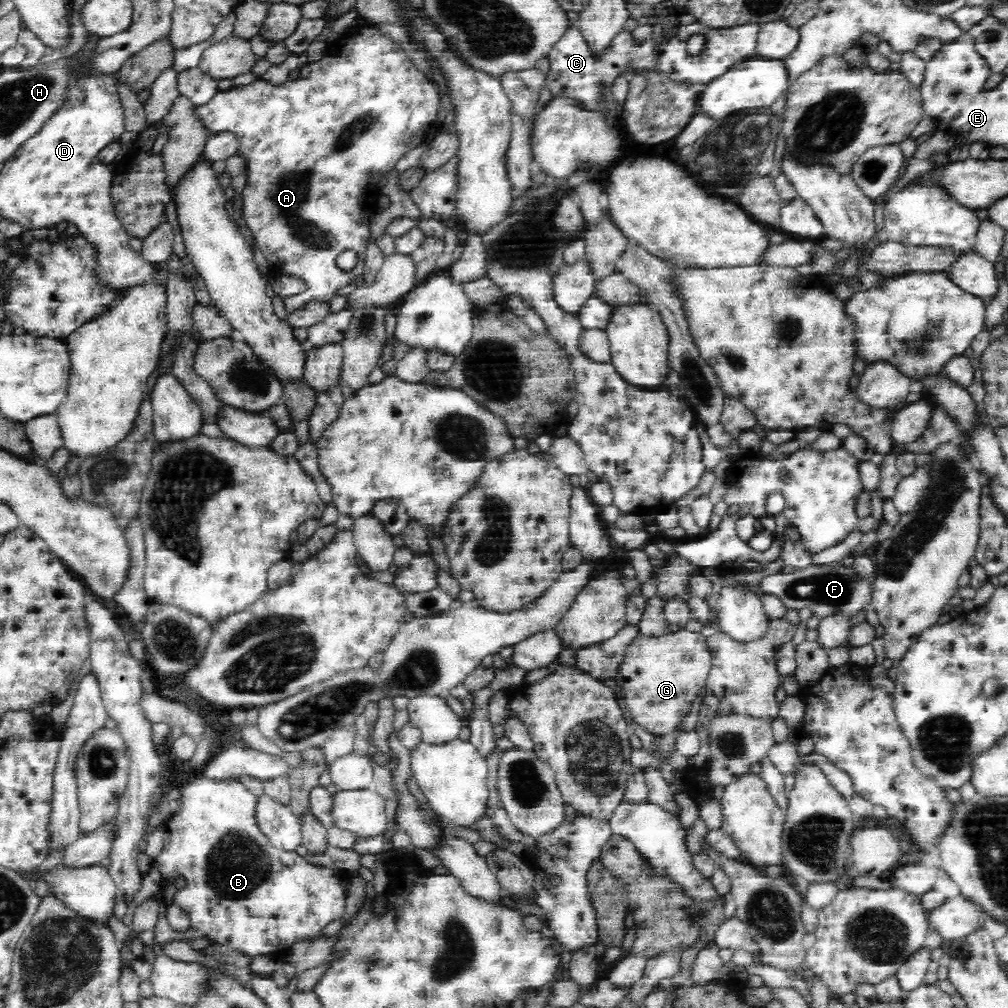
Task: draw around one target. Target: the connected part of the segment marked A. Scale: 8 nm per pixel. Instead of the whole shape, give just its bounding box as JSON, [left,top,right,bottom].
[195,24,443,315]

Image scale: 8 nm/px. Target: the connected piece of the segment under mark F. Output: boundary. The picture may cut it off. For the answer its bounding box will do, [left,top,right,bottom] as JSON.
[760,562,873,619]

